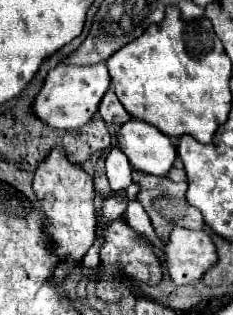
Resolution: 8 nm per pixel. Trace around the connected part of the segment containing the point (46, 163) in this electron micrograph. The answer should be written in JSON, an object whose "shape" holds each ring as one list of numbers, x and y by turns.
{"shape":[[54,147,50,155,38,165,34,183,32,183,36,195,42,201,44,213,50,217,48,233,60,245,56,251,60,257,64,257,62,267,54,273,54,279,66,279,66,275,72,273,72,267,76,261,84,257,88,247,92,245,96,237,96,211,94,211,94,199,96,199,96,187,94,187,94,177,86,173,82,167,74,167,66,155,62,155,60,147]]}

